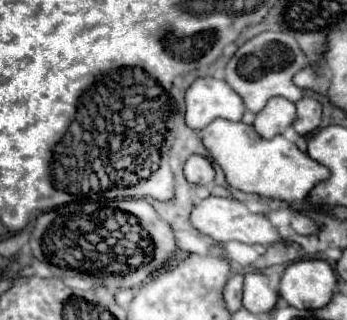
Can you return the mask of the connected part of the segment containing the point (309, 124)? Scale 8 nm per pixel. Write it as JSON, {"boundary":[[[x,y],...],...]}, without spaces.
{"boundary":[[[304,97],[302,101],[296,103],[298,109],[298,117],[294,121],[294,129],[300,135],[308,135],[312,131],[316,131],[322,123],[322,103],[314,97]]]}

